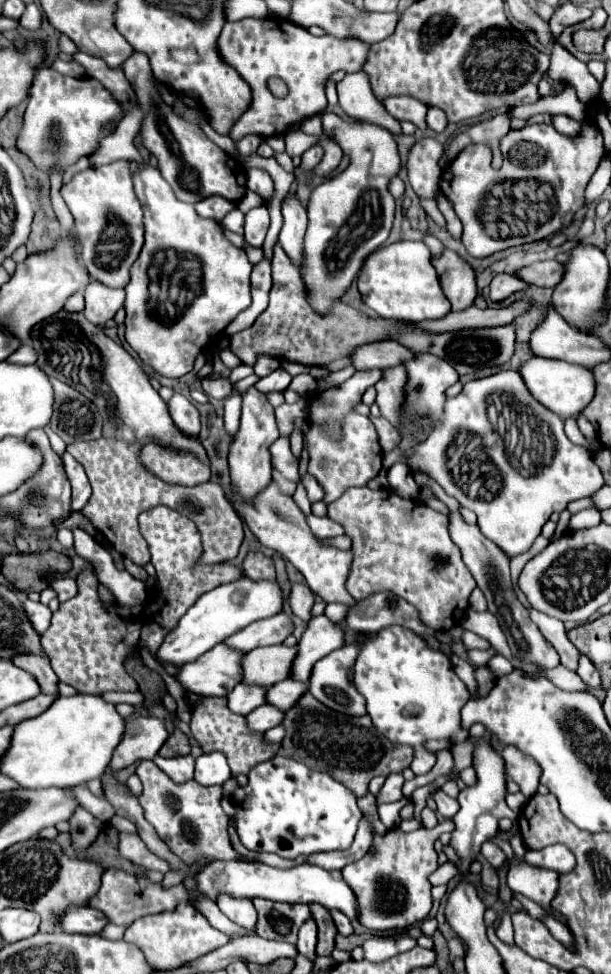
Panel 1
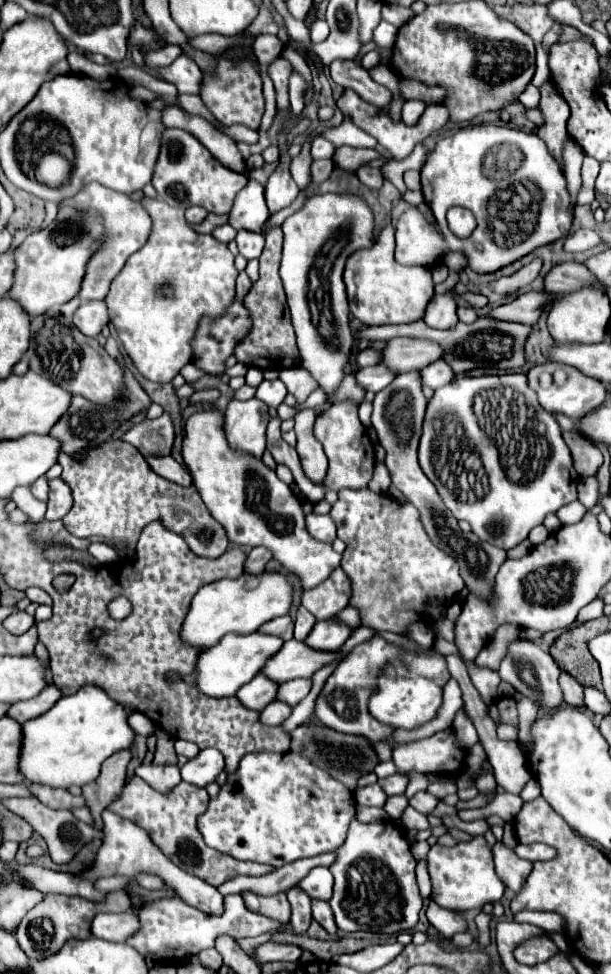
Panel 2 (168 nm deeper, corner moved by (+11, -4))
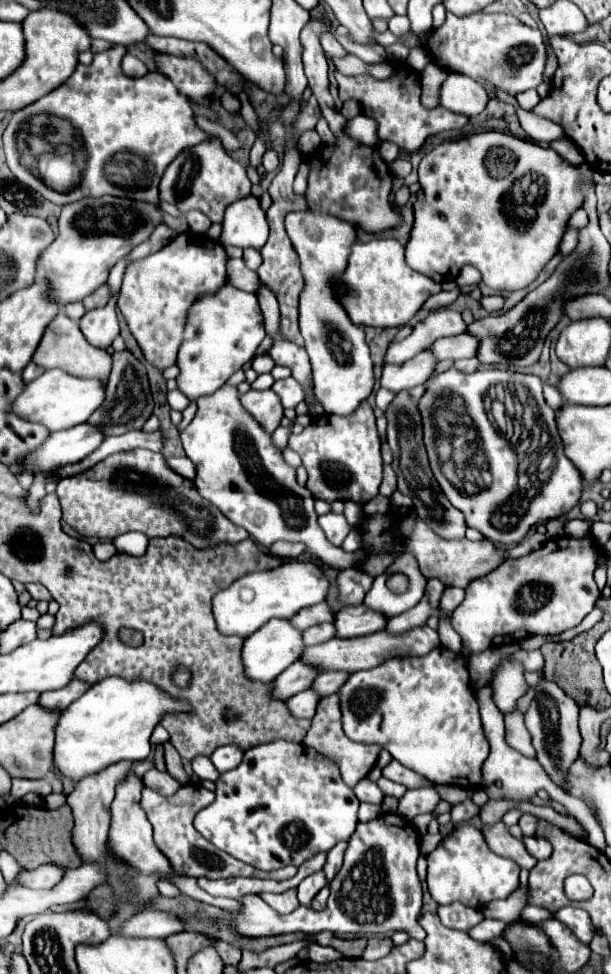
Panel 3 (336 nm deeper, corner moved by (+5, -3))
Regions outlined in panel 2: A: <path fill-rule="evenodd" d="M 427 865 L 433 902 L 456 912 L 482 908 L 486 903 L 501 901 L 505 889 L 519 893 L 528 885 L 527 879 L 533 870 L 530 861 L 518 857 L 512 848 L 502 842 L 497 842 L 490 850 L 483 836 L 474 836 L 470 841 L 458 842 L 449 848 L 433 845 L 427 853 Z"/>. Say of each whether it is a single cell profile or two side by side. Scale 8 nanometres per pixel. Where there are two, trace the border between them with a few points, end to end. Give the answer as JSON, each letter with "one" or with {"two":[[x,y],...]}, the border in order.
{"A":{"two":[[491,850],[494,870],[505,888]]}}

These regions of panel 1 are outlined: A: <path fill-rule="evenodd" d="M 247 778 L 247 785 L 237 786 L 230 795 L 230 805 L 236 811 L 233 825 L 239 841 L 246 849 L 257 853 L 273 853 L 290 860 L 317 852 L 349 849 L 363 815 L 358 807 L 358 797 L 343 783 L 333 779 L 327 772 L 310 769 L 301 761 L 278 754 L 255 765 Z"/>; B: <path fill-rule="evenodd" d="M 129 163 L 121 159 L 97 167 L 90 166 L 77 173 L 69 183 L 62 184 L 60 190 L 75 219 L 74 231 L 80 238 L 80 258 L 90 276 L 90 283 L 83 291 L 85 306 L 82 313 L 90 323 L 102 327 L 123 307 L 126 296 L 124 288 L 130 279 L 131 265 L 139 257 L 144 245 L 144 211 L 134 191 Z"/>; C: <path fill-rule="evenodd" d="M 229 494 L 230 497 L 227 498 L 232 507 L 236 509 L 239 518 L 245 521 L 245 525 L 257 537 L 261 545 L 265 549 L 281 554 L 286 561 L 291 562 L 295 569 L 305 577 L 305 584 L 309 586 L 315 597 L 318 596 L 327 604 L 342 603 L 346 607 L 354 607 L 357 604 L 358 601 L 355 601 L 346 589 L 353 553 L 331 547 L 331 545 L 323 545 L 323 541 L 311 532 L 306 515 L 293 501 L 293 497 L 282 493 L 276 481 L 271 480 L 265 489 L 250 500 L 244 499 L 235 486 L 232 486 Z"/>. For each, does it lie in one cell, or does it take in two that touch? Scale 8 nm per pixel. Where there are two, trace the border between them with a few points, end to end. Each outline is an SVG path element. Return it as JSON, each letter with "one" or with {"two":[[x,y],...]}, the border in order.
{"A":"one","B":{"two":[[90,280],[94,279],[106,286],[123,289]]},"C":"one"}

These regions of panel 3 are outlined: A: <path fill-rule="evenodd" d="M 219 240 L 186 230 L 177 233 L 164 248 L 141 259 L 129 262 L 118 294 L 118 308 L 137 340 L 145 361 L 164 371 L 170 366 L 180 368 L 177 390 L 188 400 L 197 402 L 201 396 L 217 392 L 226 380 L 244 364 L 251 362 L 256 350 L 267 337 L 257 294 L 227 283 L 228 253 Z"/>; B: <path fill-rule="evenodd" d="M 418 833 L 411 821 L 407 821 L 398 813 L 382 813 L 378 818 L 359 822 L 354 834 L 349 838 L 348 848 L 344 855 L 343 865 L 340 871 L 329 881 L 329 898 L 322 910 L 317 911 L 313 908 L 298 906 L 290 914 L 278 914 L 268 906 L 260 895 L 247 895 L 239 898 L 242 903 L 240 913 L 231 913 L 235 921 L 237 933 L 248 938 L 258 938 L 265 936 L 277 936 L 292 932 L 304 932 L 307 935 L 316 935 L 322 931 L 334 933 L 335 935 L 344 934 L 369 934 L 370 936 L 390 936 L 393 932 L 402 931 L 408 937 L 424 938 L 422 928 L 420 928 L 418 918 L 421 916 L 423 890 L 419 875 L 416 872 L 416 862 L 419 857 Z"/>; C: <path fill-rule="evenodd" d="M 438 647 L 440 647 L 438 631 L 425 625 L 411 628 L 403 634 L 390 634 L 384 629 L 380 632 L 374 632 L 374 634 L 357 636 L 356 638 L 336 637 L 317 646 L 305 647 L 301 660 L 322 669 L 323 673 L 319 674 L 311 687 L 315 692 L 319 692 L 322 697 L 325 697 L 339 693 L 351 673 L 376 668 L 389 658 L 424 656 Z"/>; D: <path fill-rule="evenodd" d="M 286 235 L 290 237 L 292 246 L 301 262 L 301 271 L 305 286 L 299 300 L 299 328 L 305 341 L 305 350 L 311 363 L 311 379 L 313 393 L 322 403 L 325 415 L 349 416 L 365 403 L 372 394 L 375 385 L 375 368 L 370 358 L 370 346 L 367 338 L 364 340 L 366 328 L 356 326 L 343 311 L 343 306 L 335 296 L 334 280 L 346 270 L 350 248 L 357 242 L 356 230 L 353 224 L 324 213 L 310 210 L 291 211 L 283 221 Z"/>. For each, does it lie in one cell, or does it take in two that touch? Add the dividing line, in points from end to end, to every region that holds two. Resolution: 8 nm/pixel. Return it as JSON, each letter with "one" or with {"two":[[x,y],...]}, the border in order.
{"A":{"two":[[226,283],[215,291],[201,293],[186,309],[176,363]]},"B":"one","C":{"two":[[323,671],[342,669],[350,673]]},"D":"one"}

